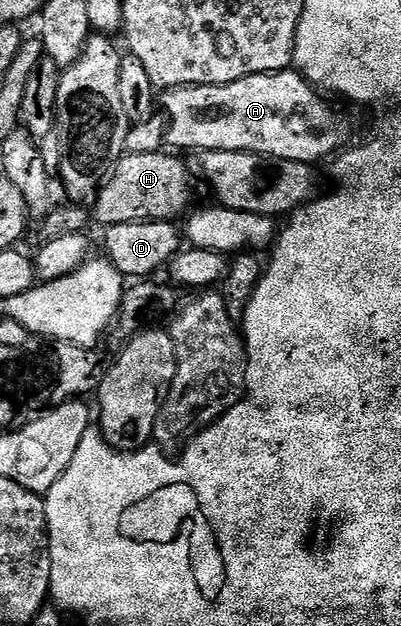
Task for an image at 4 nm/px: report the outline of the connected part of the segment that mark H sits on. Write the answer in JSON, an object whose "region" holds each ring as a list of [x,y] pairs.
{"region":[[[157,152],[153,154],[132,154],[125,153],[124,157],[120,159],[119,162],[115,163],[114,169],[111,171],[110,177],[101,185],[98,193],[95,195],[94,203],[96,202],[96,208],[94,207],[94,218],[95,221],[102,222],[103,227],[113,226],[114,224],[130,224],[131,222],[166,222],[169,220],[179,219],[179,214],[182,216],[187,215],[189,213],[190,207],[188,205],[192,202],[192,178],[188,175],[188,166],[183,162],[180,157],[175,153],[172,154],[164,154],[165,152]]]}

